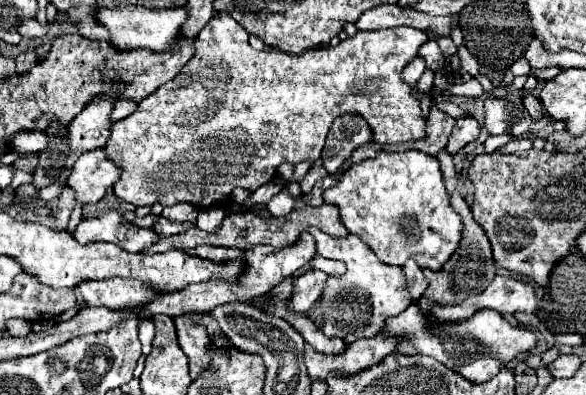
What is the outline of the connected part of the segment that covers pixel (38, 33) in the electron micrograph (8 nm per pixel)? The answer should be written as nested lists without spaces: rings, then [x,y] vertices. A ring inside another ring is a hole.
[[[34,17],[32,19],[26,19],[20,27],[18,27],[18,33],[24,37],[24,39],[38,39],[38,37],[44,37],[46,33],[50,31],[50,23],[38,23]]]

